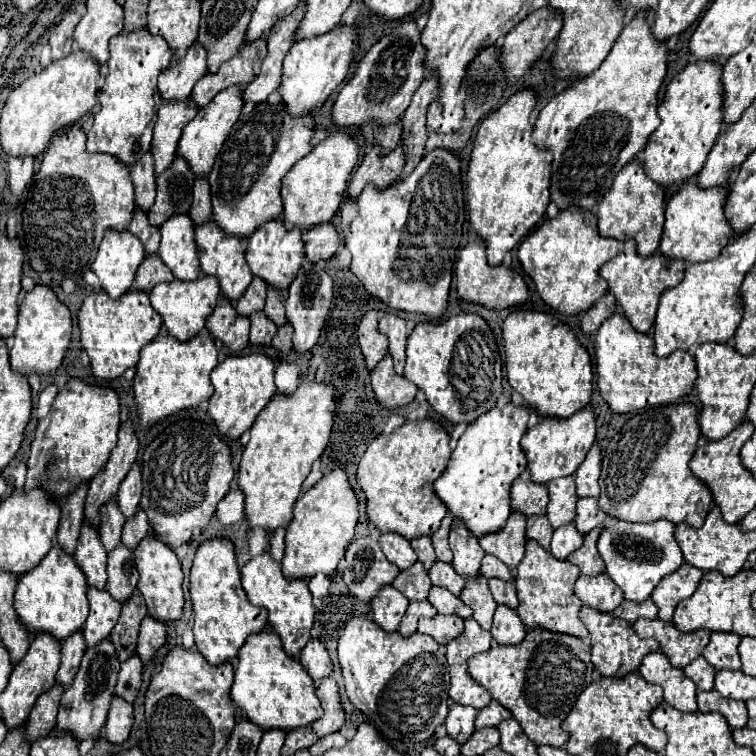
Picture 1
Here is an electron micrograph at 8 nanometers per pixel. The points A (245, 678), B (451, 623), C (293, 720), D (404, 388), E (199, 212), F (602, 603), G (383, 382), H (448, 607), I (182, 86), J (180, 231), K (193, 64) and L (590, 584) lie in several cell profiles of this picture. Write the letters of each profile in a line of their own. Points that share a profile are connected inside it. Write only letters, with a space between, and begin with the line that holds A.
A C
B
D G
E
F L
H
I K
J

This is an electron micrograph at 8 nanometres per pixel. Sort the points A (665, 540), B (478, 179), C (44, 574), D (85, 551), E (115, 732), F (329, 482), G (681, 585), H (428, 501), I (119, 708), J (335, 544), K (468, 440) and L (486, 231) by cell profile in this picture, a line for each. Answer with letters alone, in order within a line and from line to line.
A
B L
C
D
E I
F J
G
H
K

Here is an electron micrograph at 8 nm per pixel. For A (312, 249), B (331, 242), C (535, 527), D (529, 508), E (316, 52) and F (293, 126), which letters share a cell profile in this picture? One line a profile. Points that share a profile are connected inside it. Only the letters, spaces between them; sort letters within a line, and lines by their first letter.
A B
C
D
E
F

